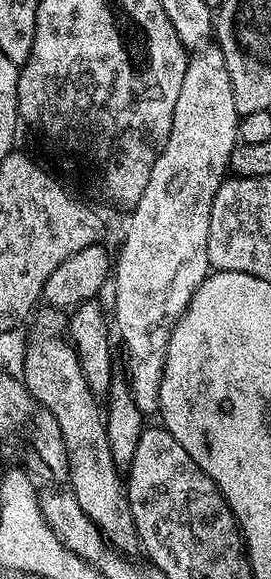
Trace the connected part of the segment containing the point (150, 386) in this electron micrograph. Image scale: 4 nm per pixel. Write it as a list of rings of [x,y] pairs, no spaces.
[[[206,44],[193,51],[192,57],[186,63],[184,72],[184,84],[180,84],[180,100],[176,100],[176,112],[172,116],[172,132],[168,136],[168,144],[160,152],[156,164],[152,164],[152,176],[148,176],[148,184],[144,187],[144,196],[129,211],[130,223],[126,226],[126,239],[122,242],[122,251],[116,254],[116,265],[112,270],[112,281],[115,284],[116,296],[115,304],[112,307],[112,322],[116,327],[116,334],[122,337],[126,344],[126,358],[130,361],[131,390],[137,400],[138,407],[144,412],[158,410],[158,397],[160,396],[160,380],[162,379],[162,369],[166,363],[166,349],[170,334],[174,331],[174,326],[178,322],[178,317],[186,310],[186,305],[192,300],[196,288],[206,279],[206,275],[211,273],[210,261],[208,260],[208,220],[212,212],[212,200],[220,188],[220,184],[227,177],[230,170],[230,153],[234,147],[239,145],[238,140],[238,119],[240,115],[236,112],[236,100],[232,100],[232,80],[228,76],[228,68],[224,60],[224,52],[216,44]]]

